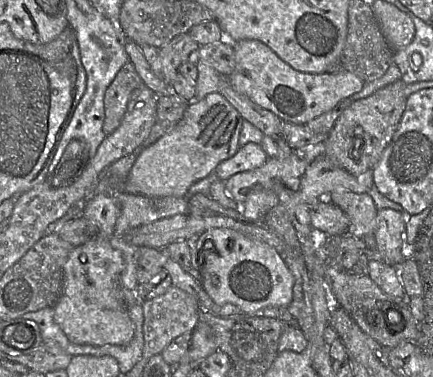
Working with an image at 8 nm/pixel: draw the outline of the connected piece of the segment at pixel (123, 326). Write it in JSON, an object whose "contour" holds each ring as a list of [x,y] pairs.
{"contour":[[[96,194],[82,203],[82,217],[95,222],[99,227],[96,237],[90,241],[75,246],[69,253],[64,264],[63,292],[53,307],[54,321],[62,329],[68,340],[74,344],[94,346],[127,345],[134,336],[134,325],[130,319],[128,308],[122,299],[120,276],[124,268],[123,255],[111,245],[115,224],[120,210],[112,194]]]}

